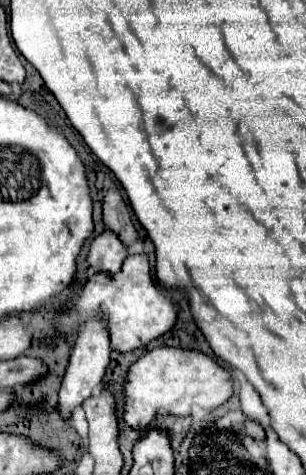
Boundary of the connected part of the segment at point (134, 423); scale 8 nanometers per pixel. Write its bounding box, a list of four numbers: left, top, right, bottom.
[123,347,233,429]

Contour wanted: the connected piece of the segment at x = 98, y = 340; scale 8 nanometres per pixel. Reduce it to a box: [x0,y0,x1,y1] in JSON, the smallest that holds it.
[57,321,111,419]

